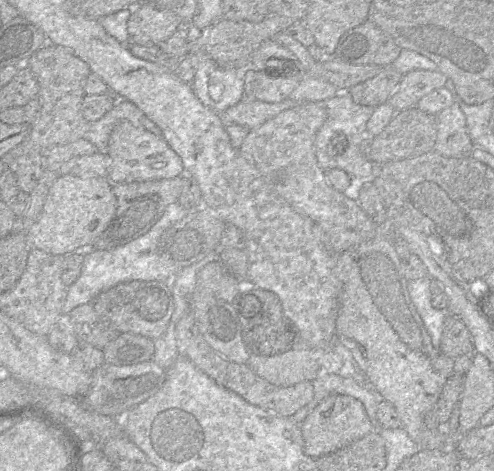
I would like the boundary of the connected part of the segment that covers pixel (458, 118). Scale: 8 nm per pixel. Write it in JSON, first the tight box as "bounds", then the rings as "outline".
{"bounds":[434,102,474,158],"outline":[[[454,102],[436,115],[437,138],[434,150],[448,158],[470,156],[474,146],[466,125],[466,117],[460,106]]]}

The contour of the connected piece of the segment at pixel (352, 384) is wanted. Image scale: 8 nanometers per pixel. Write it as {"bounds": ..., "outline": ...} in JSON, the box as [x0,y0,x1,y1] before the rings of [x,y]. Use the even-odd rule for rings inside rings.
{"bounds":[290,374,383,431],"outline":[[[321,374],[311,383],[314,387],[313,398],[290,417],[293,422],[300,425],[322,400],[330,395],[341,394],[358,399],[373,424],[373,431],[380,429],[376,420],[377,405],[383,399],[380,394],[373,394],[355,380],[336,374]]]}

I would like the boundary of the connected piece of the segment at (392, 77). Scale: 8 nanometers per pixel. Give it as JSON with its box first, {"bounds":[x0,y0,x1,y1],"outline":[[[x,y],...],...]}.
{"bounds":[348,66,402,107],"outline":[[[385,66],[375,77],[352,86],[348,93],[359,105],[377,107],[388,102],[402,76],[392,66]]]}

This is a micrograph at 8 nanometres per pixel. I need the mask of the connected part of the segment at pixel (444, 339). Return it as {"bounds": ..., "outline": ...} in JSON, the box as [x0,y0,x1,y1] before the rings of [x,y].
{"bounds":[440,314,475,359],"outline":[[[449,314],[443,323],[440,351],[455,359],[475,352],[472,335],[465,324],[457,317]]]}

